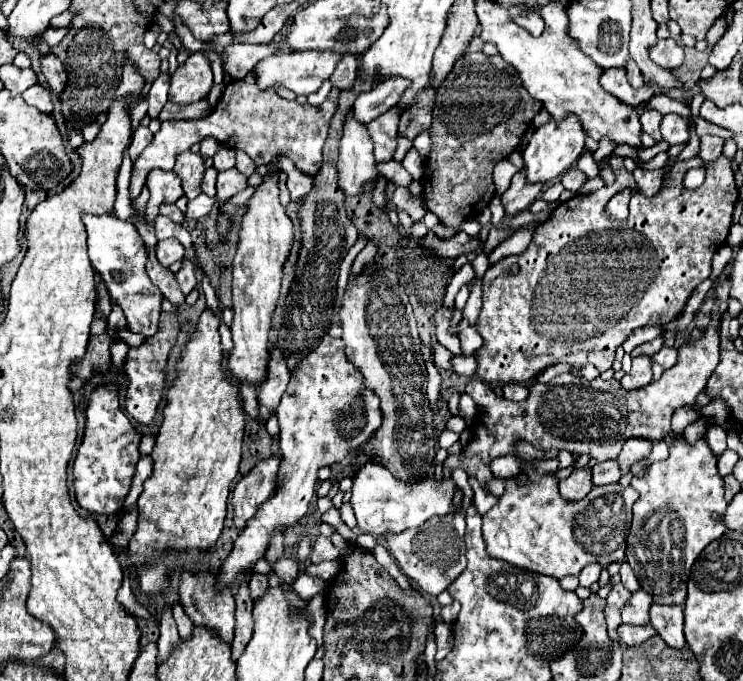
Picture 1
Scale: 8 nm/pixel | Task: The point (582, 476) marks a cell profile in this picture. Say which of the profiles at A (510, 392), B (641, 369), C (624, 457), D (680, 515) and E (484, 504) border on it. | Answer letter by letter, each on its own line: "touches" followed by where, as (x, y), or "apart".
A: apart
B: apart
C: apart
D: apart
E: apart

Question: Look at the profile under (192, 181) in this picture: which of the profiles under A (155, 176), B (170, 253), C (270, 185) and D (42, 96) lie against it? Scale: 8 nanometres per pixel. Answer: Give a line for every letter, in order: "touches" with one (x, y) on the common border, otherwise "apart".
A: touches (180, 180)
B: apart
C: apart
D: apart

